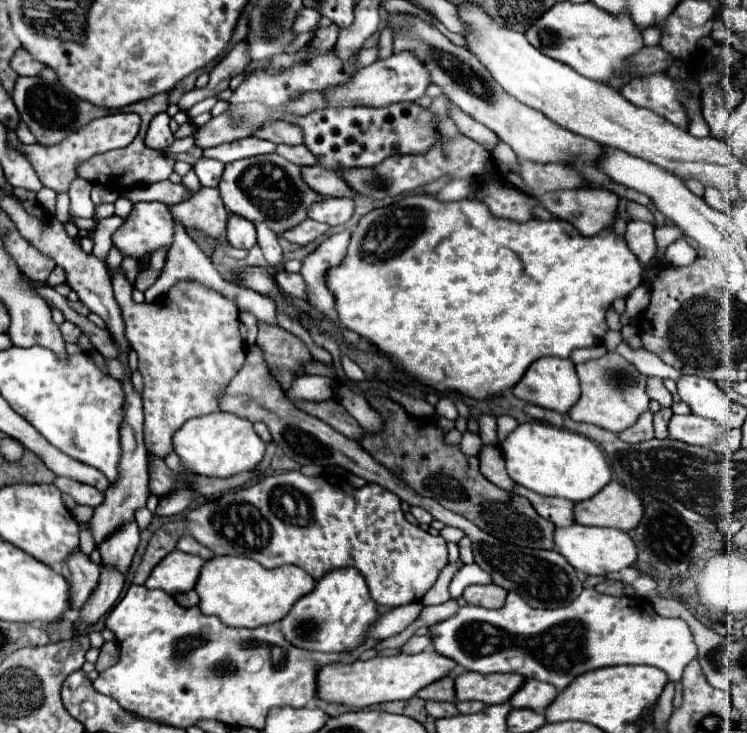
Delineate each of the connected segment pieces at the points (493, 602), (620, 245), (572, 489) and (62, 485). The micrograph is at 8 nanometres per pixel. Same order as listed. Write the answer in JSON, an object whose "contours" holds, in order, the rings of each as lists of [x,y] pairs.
{"contours":[[[[488,583],[488,585],[468,585],[464,589],[464,593],[462,593],[462,597],[470,605],[482,605],[482,607],[488,607],[488,609],[502,607],[506,595],[508,595],[508,591],[500,589],[494,583]]],[[[406,195],[400,201],[374,209],[366,213],[354,233],[352,241],[348,247],[348,255],[342,265],[330,269],[326,273],[328,287],[336,297],[336,311],[340,317],[340,323],[344,323],[346,329],[366,337],[372,341],[384,355],[388,355],[402,371],[408,375],[420,379],[422,383],[434,387],[436,391],[446,391],[454,389],[460,393],[466,393],[476,399],[486,399],[492,397],[504,389],[514,387],[524,371],[528,369],[530,363],[544,355],[554,355],[554,357],[570,357],[570,353],[578,347],[592,347],[600,345],[608,333],[606,325],[606,311],[616,299],[626,299],[630,293],[642,285],[642,271],[644,265],[638,261],[638,257],[630,251],[626,245],[626,239],[622,235],[616,235],[612,227],[602,229],[594,237],[584,237],[578,233],[574,225],[570,225],[564,219],[550,219],[550,221],[512,221],[504,217],[494,217],[482,201],[472,201],[472,199],[462,199],[462,201],[440,201],[434,195]]],[[[540,421],[520,423],[502,443],[508,475],[522,487],[548,495],[564,497],[570,501],[586,501],[594,497],[610,479],[612,471],[606,463],[602,449],[580,433],[552,427]]],[[[56,477],[54,485],[62,491],[62,493],[68,493],[76,503],[80,505],[90,505],[90,507],[98,507],[104,499],[104,493],[96,491],[94,487],[88,487],[86,483],[80,483],[72,479],[64,477]]]]}

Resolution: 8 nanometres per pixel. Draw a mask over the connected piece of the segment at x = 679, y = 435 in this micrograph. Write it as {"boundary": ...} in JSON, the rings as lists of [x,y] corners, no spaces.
{"boundary":[[[672,415],[668,423],[668,435],[670,439],[684,441],[690,445],[708,445],[714,439],[722,437],[726,433],[724,427],[696,417],[696,415]]]}

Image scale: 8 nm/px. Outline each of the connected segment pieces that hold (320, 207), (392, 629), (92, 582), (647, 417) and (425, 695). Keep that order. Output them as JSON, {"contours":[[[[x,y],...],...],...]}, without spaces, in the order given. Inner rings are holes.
{"contours":[[[[326,197],[308,209],[308,217],[332,227],[346,225],[354,213],[354,201],[348,197]]],[[[410,603],[382,613],[380,619],[372,625],[370,635],[376,639],[388,639],[392,635],[398,635],[418,617],[420,609],[422,609],[422,603]]],[[[76,549],[74,553],[70,553],[70,557],[66,559],[68,567],[70,567],[70,591],[72,591],[72,609],[78,611],[84,601],[88,599],[88,595],[92,593],[92,589],[98,583],[98,575],[100,569],[98,565],[94,565],[94,561],[90,559],[90,555],[82,553],[80,549]]],[[[650,411],[642,413],[642,417],[638,417],[638,421],[630,429],[624,429],[620,433],[620,439],[628,441],[628,443],[646,441],[646,439],[652,439],[652,437],[654,437],[654,423],[652,423],[652,413]]],[[[446,675],[442,679],[430,683],[428,687],[420,689],[416,695],[420,699],[424,699],[424,701],[432,699],[432,701],[450,701],[450,703],[454,703],[456,701],[456,697],[454,697],[454,681],[452,681],[450,675]]]]}

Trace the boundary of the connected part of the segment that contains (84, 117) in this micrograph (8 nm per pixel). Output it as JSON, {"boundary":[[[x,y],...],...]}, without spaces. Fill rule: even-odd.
{"boundary":[[[48,69],[42,75],[36,77],[18,77],[16,87],[12,91],[12,101],[22,117],[22,121],[28,125],[32,135],[40,145],[58,145],[62,143],[74,129],[82,129],[82,125],[88,125],[90,121],[114,113],[112,109],[102,109],[96,105],[90,105],[90,101],[82,101],[80,97],[74,97]]]}

